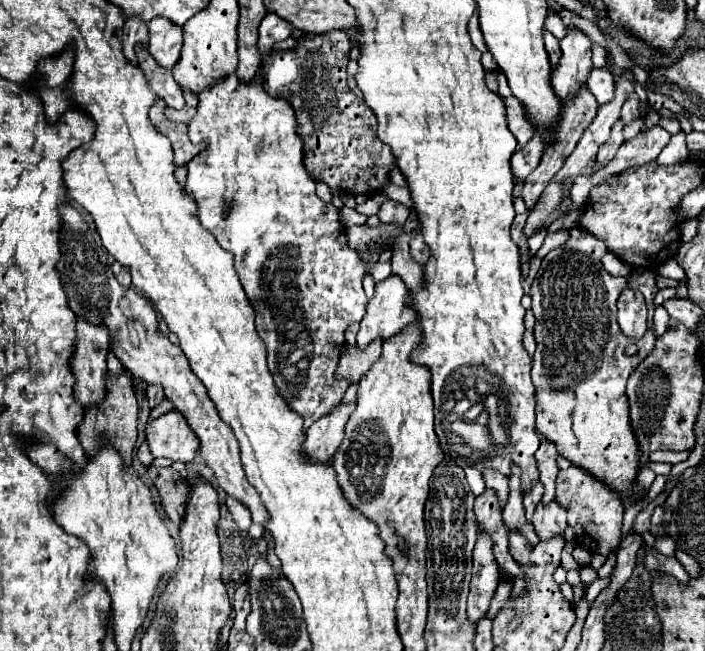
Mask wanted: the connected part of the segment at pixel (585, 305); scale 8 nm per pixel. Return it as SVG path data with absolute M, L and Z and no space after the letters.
M572 228L568 230L568 234L568 240L560 248L548 252L542 258L542 266L530 290L532 310L536 316L536 354L532 366L532 382L536 386L536 430L558 446L558 454L568 458L572 464L586 468L596 478L614 488L622 498L626 498L632 494L632 482L638 472L638 444L628 420L626 380L634 366L638 366L638 362L654 348L656 338L652 316L654 296L658 288L654 284L654 274L652 278L648 276L648 280L652 280L652 288L648 290L652 292L652 300L648 300L648 304L652 304L648 308L648 334L644 334L640 340L634 340L634 344L638 346L638 354L628 356L626 348L632 344L632 340L622 334L616 322L616 302L622 290L630 286L628 278L616 278L604 270L602 256L608 252L608 248L604 246L604 242L594 238L594 234L582 228Z

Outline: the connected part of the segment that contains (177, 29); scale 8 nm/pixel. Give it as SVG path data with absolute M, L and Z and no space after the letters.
M152 18L148 22L148 28L148 52L160 66L172 68L180 58L180 48L184 40L182 26L174 26L174 22L170 22L168 18Z

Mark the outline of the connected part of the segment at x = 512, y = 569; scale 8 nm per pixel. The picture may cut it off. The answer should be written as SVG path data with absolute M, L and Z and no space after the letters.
M486 488L484 494L480 494L476 498L474 508L476 508L478 526L488 530L494 538L494 556L500 564L500 569L507 571L514 577L523 577L522 566L513 561L510 552L508 552L508 534L510 534L510 530L502 520L502 506L500 506L498 494L492 488Z

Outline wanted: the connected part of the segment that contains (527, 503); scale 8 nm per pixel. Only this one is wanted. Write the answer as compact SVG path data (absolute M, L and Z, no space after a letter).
M536 482L534 488L530 488L530 490L524 494L524 508L526 508L526 518L528 518L528 520L532 518L532 512L534 512L534 508L536 508L536 504L540 502L540 498L542 498L542 484Z

